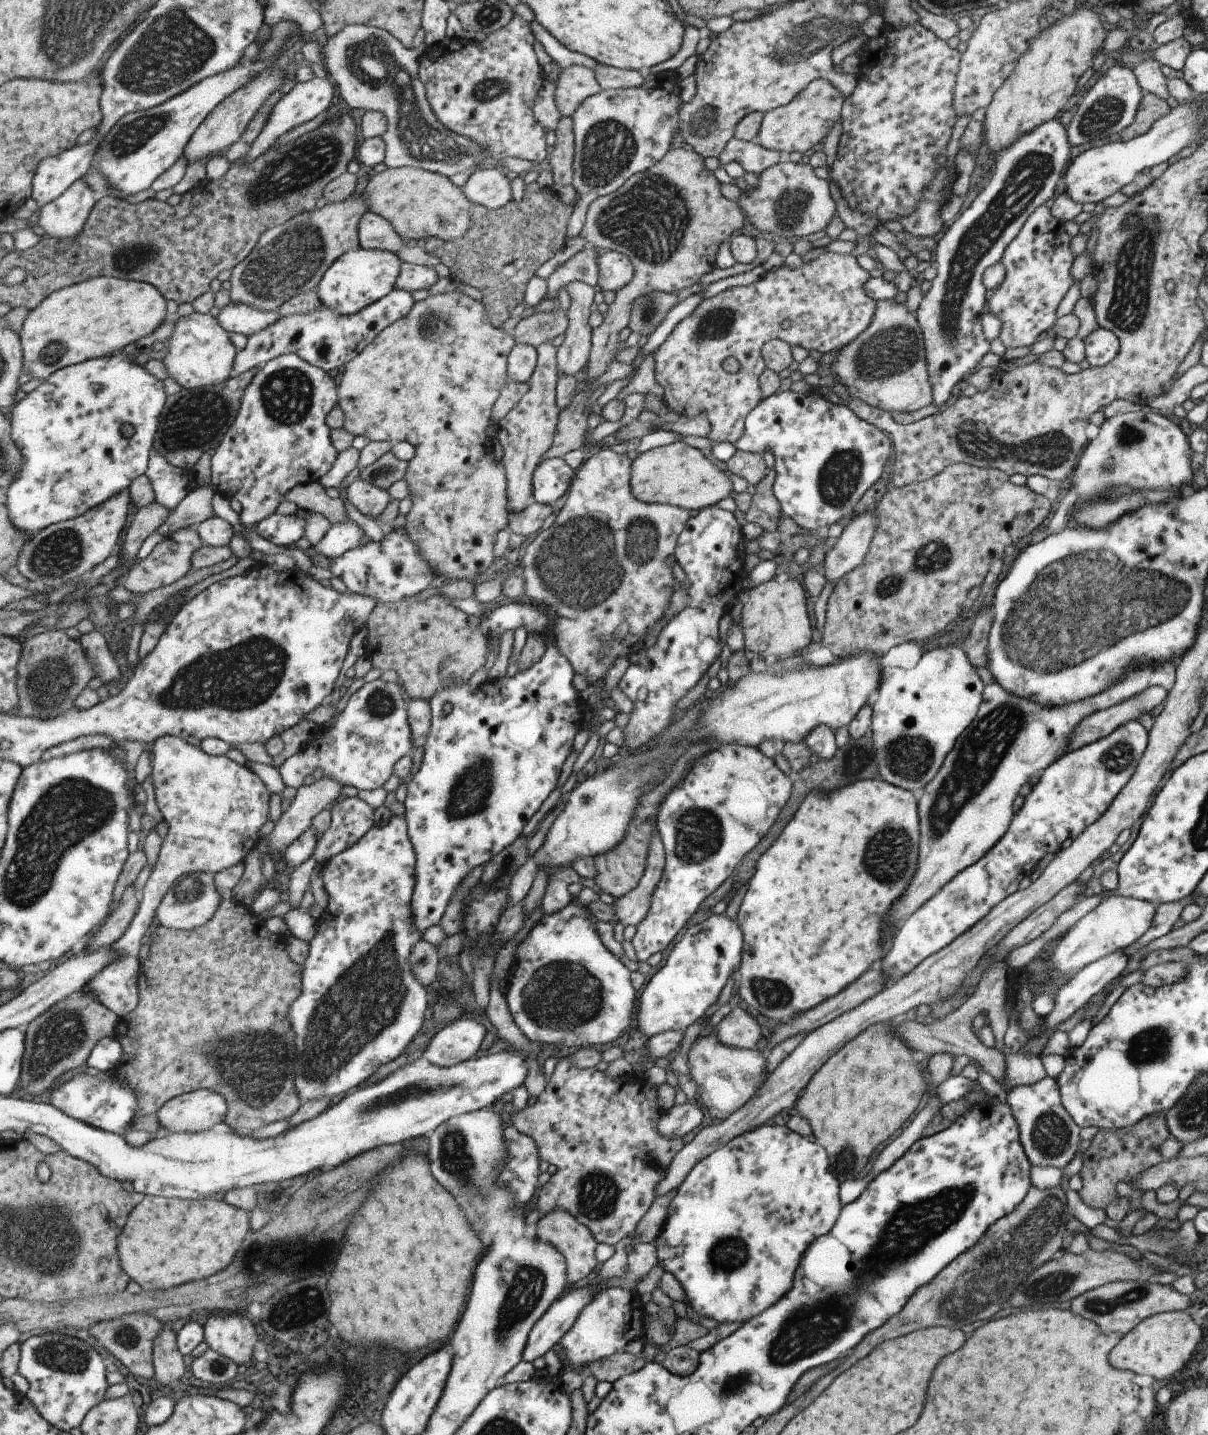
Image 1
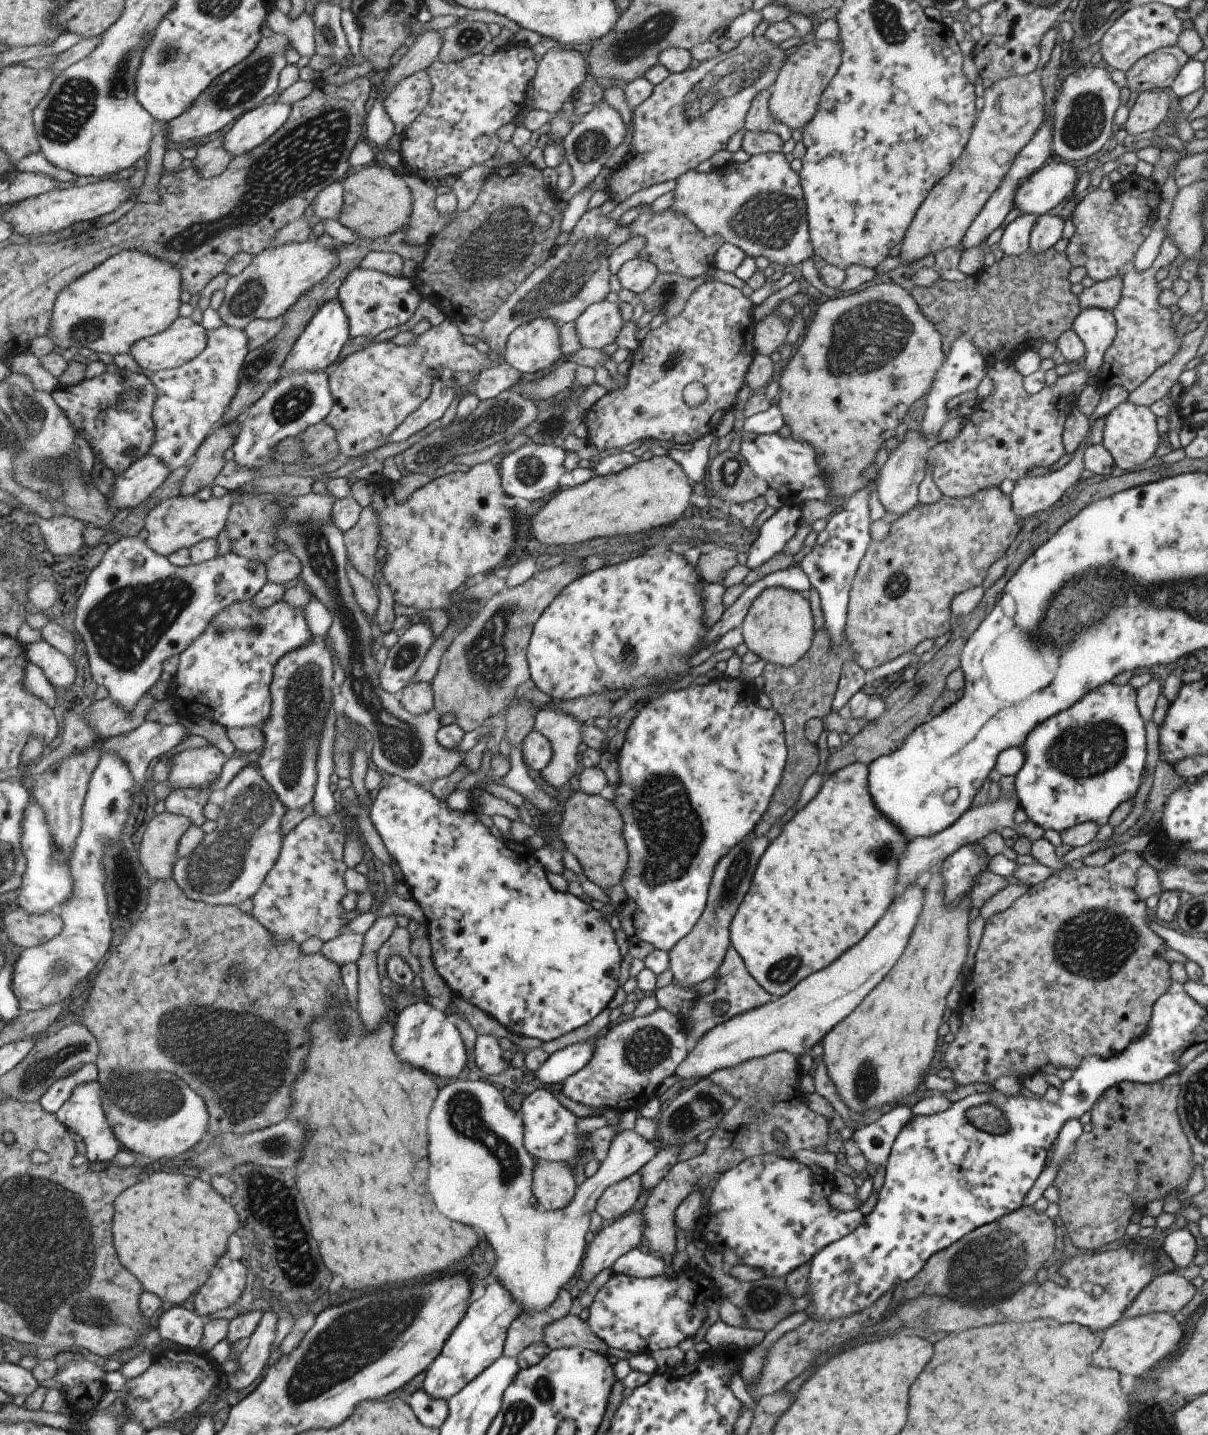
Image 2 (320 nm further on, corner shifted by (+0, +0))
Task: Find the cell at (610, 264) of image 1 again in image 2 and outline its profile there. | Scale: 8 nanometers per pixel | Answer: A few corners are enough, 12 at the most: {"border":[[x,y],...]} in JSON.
{"border":[[642,257],[616,272],[622,288],[641,294],[658,275]]}

